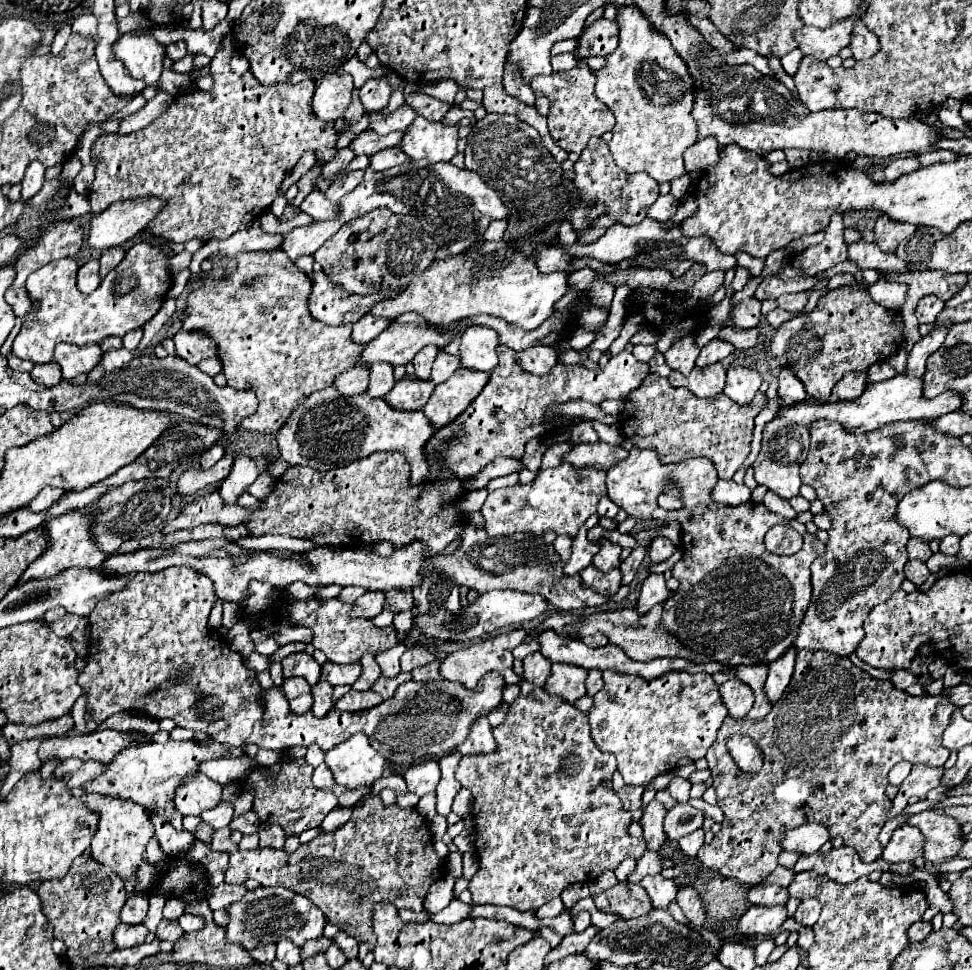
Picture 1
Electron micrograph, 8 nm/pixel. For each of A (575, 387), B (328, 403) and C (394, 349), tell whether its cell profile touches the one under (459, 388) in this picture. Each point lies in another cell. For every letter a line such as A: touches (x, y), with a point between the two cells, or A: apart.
A: touches (466, 406)
B: touches (428, 418)
C: apart

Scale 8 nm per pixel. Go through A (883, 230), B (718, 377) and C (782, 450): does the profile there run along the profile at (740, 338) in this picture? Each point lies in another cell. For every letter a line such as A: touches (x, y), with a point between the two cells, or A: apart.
A: apart
B: apart
C: apart

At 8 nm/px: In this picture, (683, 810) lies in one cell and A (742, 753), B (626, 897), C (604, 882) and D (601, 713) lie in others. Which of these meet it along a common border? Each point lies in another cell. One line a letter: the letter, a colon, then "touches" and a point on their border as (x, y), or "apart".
A: apart
B: apart
C: apart
D: apart

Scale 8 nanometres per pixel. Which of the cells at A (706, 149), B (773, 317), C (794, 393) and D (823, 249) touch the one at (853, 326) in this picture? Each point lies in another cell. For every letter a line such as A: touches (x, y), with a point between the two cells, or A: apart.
A: apart
B: touches (785, 321)
C: touches (797, 378)
D: apart

